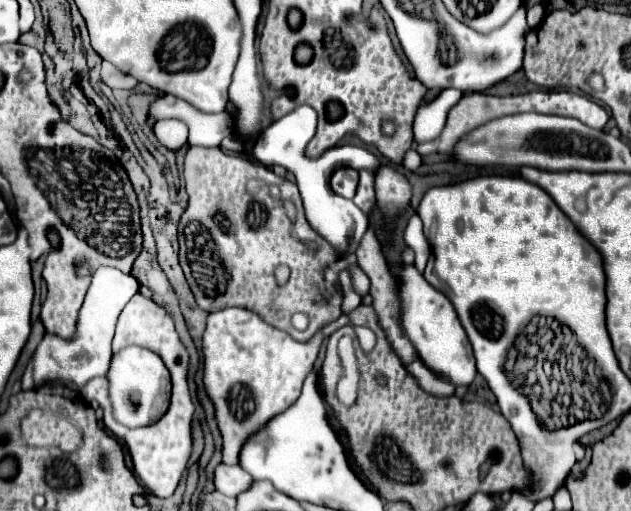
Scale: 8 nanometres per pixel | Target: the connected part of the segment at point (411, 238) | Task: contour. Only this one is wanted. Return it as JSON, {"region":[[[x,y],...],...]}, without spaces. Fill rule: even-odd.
{"region":[[[417,214],[410,217],[406,226],[406,232],[404,232],[404,240],[406,240],[406,244],[408,244],[408,246],[414,250],[414,254],[416,254],[414,266],[416,266],[420,272],[424,272],[426,260],[428,260],[428,256],[430,256],[430,246],[428,246],[426,238],[424,238],[423,223]]]}

